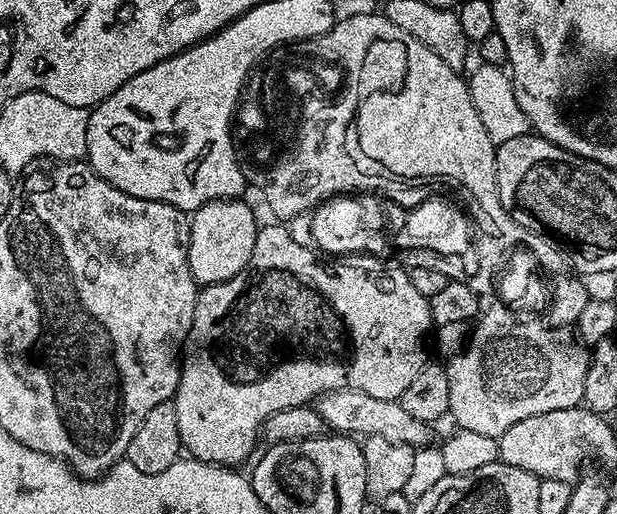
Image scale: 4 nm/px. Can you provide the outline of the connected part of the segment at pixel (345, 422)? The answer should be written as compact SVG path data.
M335 389L316 398L314 407L318 415L322 415L325 426L340 435L355 435L360 439L382 435L382 439L390 439L390 443L411 445L415 450L431 446L434 441L433 426L422 419L413 419L400 406L399 400L374 399L374 395L366 395L366 391L357 389Z

